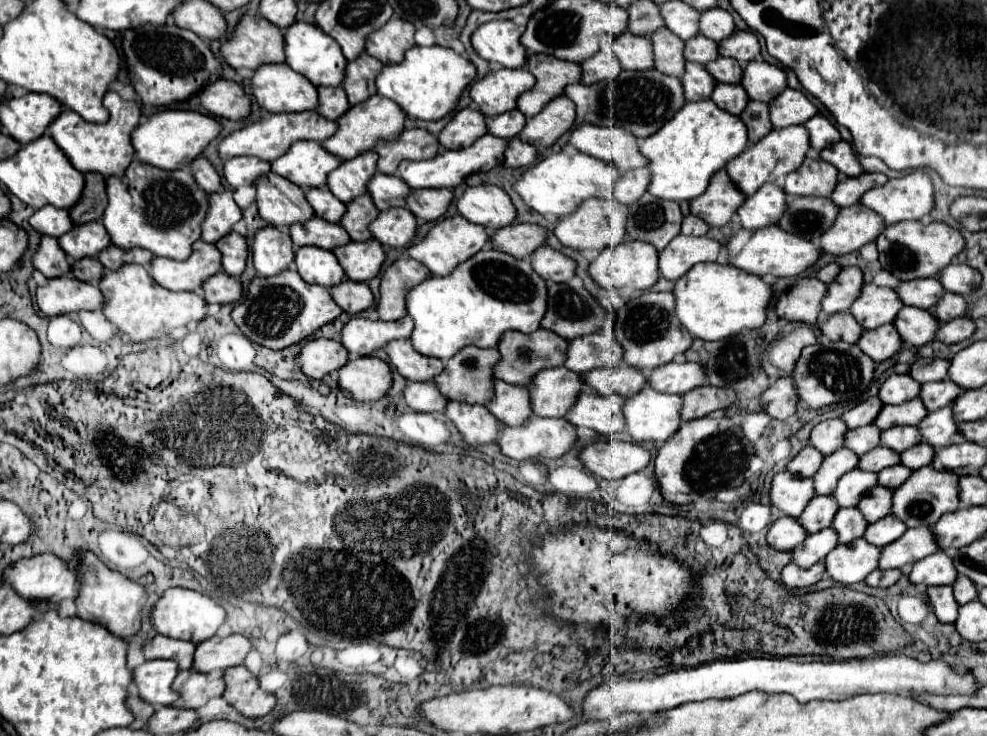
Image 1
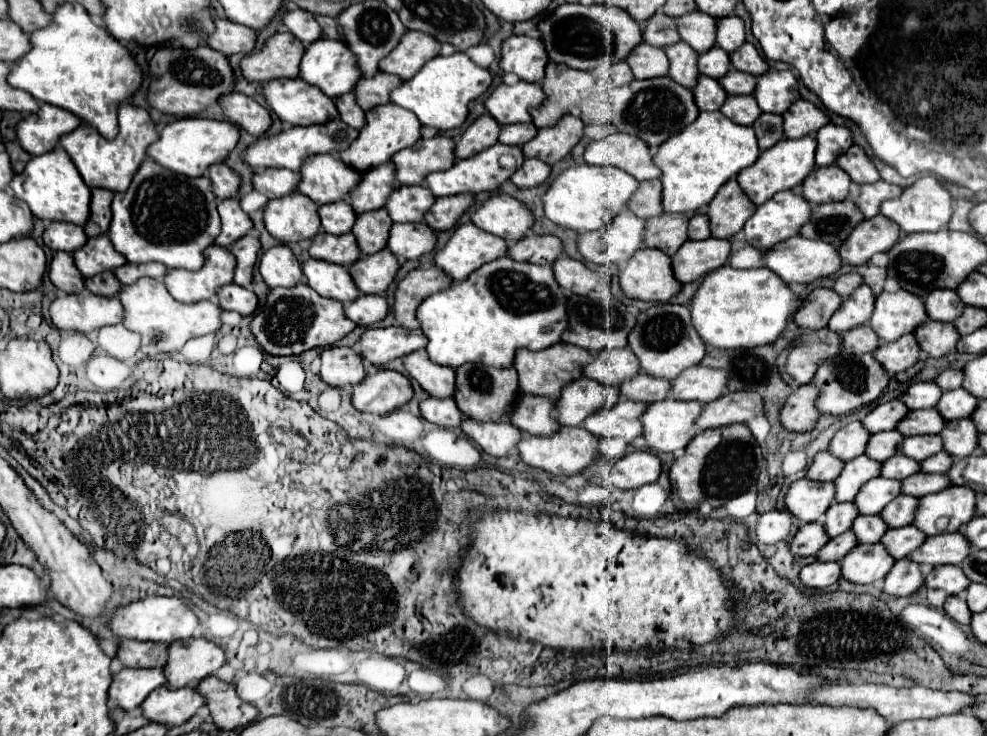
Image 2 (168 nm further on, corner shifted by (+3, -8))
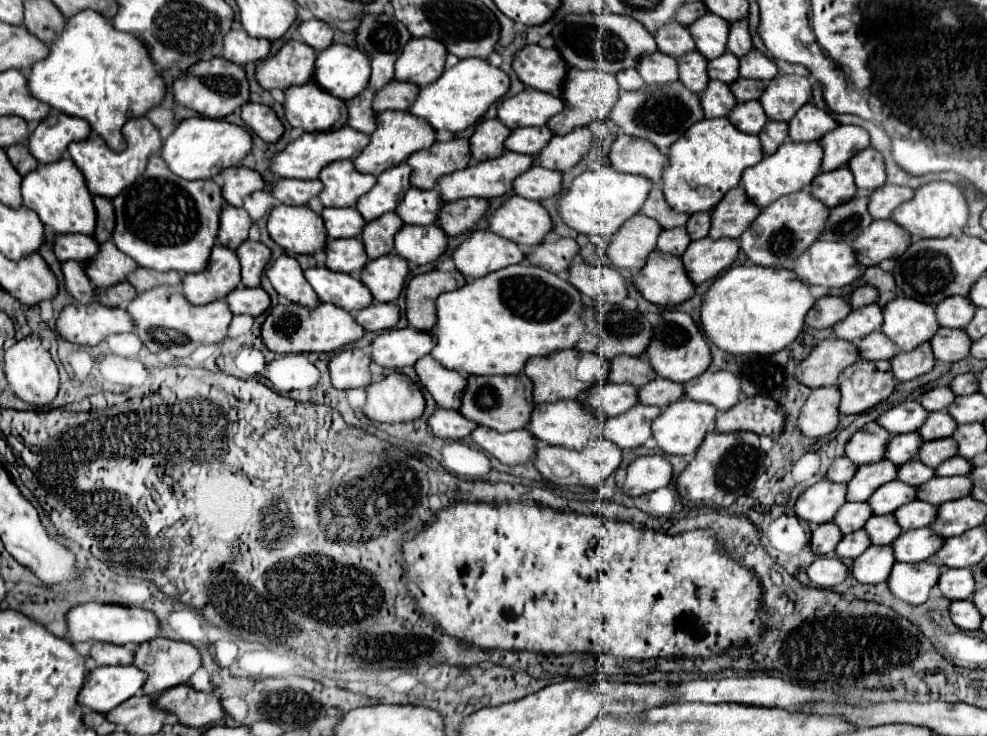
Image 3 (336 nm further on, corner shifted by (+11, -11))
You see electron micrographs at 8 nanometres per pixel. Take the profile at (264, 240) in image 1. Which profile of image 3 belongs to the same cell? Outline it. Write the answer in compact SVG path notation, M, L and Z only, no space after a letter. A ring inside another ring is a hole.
M286 253L280 255L276 261L272 261L266 267L266 277L270 279L276 293L286 297L288 301L308 307L318 305L318 297L310 287L310 283L304 279L304 273L294 257Z

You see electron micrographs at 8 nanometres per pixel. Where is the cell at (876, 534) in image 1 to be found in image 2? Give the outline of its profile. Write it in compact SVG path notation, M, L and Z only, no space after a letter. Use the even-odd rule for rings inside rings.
M904 526L904 528L890 528L884 534L882 544L896 560L902 560L910 556L914 550L918 550L926 542L926 538L928 536L916 526Z

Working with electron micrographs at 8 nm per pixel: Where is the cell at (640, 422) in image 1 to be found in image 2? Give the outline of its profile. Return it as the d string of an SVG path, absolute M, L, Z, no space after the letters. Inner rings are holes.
M662 400L648 406L642 414L644 438L656 452L684 450L696 436L696 420L702 412L700 402Z

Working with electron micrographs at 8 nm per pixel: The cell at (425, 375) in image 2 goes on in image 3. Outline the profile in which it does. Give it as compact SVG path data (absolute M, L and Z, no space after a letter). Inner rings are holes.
M430 355L418 359L414 369L416 369L416 375L418 375L422 387L426 387L426 391L434 397L434 401L440 407L458 411L460 399L462 399L462 393L464 393L464 385L466 385L464 375L444 369Z

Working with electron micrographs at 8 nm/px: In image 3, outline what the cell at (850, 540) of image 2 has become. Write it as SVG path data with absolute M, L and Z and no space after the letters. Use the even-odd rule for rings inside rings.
M858 529L858 533L848 533L842 537L842 541L836 545L836 555L840 559L854 559L864 553L864 549L870 547L870 539L866 531Z

